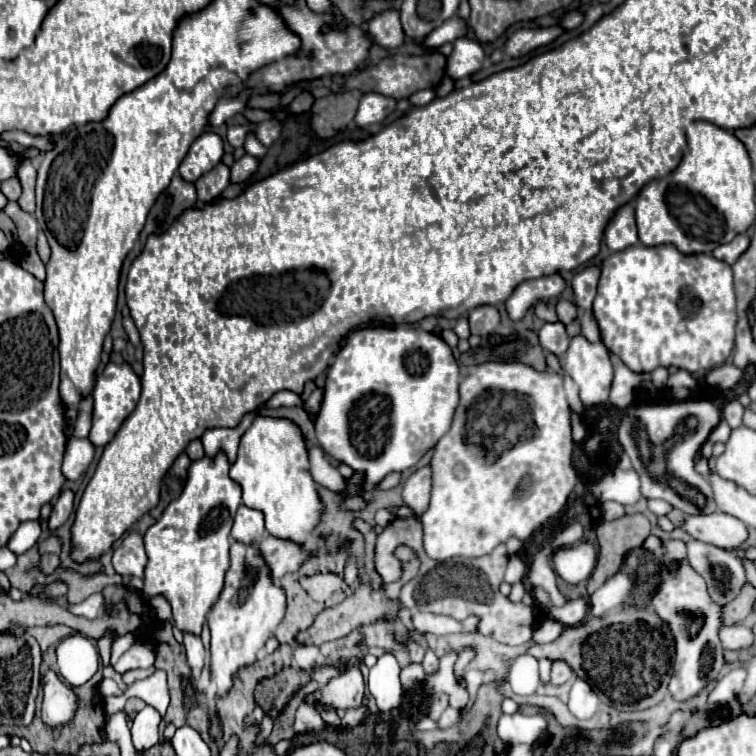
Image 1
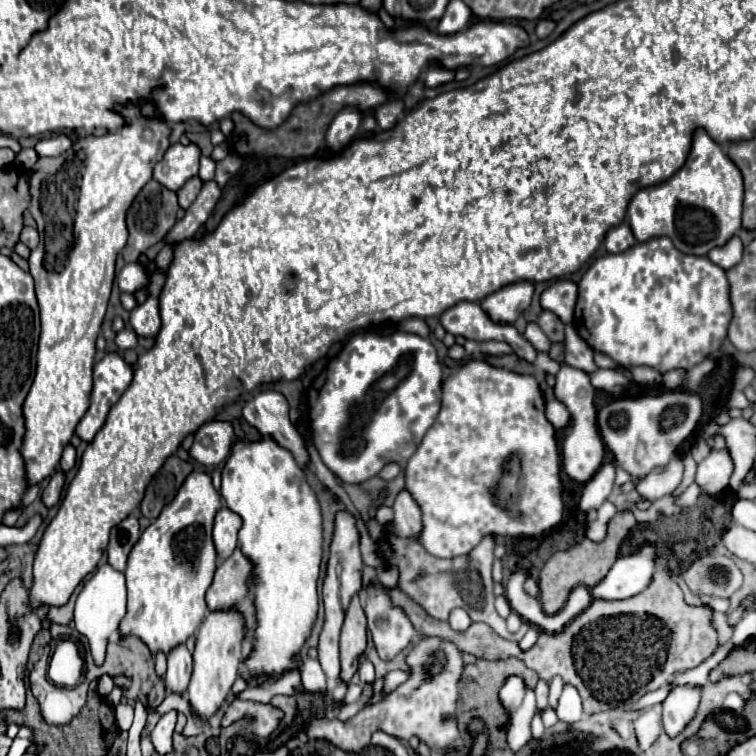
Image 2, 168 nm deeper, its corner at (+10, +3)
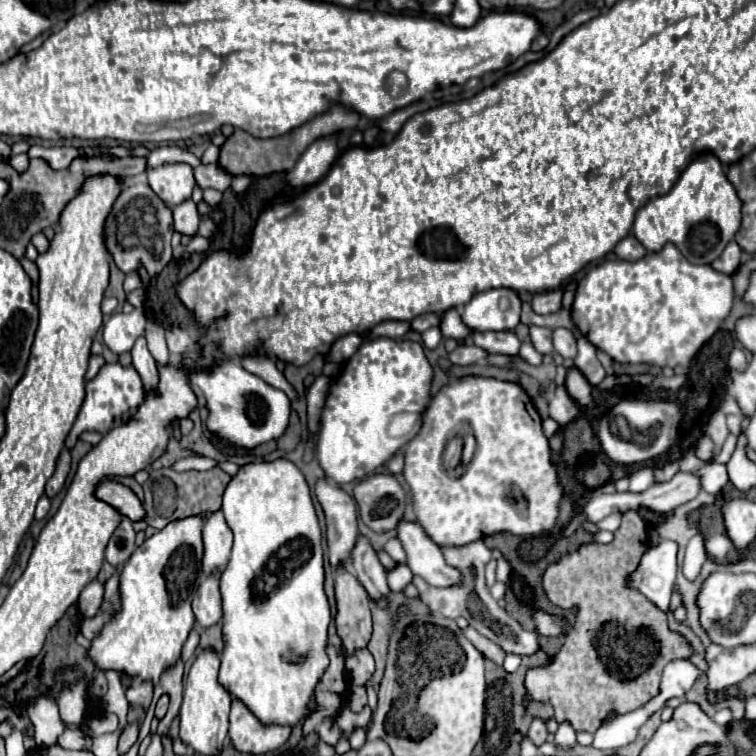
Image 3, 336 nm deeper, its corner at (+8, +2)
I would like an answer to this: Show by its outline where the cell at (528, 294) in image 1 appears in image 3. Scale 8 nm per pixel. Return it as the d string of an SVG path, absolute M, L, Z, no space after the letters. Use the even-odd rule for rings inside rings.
M497 288L479 292L463 306L461 320L463 324L473 332L501 332L501 330L513 330L519 324L521 314L521 300L515 292L509 288ZM501 298L509 300L509 306L505 310L499 308Z

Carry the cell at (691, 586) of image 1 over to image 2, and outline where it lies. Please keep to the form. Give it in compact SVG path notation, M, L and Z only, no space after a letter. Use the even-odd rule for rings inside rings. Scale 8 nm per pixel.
M675 685L669 695L663 701L663 725L665 731L675 737L685 723L695 715L695 709L699 705L699 693L701 689L697 685Z

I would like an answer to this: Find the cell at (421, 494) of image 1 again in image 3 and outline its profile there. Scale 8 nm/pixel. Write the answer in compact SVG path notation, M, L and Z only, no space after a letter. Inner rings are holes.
M403 520L397 532L407 554L407 566L415 576L439 588L457 586L463 582L461 570L447 564L441 548L427 536L427 532L419 524Z

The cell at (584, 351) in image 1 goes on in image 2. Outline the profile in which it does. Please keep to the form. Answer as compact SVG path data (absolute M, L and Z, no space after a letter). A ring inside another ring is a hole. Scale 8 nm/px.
M563 363L559 373L557 373L555 397L561 403L567 405L567 409L571 411L571 417L573 417L569 433L567 433L567 437L563 441L563 469L565 469L565 473L571 479L575 479L579 483L585 483L601 467L601 461L603 461L603 455L605 455L605 443L603 443L601 431L599 431L597 426L597 410L595 405L593 405L595 387L591 385L589 373Z

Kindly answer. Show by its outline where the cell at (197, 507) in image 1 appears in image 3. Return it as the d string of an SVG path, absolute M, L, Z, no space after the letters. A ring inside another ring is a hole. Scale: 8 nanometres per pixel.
M191 516L187 520L175 520L167 524L163 530L147 538L127 560L119 576L119 594L121 594L121 608L109 618L109 622L95 634L89 644L89 658L99 670L115 670L127 674L131 680L151 680L153 684L159 682L159 676L171 668L181 658L183 642L187 640L189 630L195 624L195 616L191 610L191 596L195 594L197 584L201 582L203 570L199 568L199 560L203 558L203 542L201 542L201 528L203 516Z

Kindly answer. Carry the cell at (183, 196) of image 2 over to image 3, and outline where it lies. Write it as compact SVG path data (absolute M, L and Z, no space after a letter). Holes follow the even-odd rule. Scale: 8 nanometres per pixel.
M185 200L183 204L173 208L173 228L181 236L195 236L199 230L199 214L193 200Z

